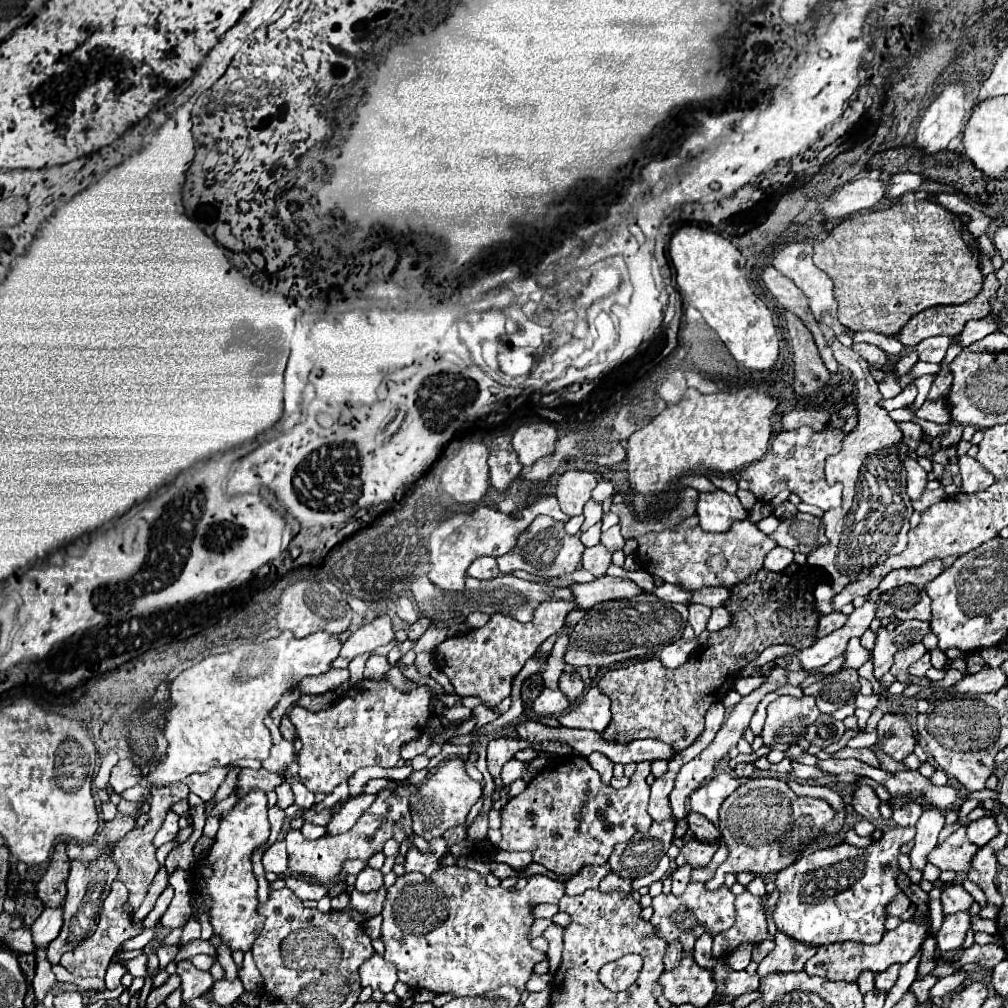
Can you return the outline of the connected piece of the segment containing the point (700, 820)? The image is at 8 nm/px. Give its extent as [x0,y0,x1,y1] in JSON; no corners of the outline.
[686,811,720,843]

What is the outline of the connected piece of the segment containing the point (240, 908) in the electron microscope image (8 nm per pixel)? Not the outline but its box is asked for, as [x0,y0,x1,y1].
[194,791,268,951]

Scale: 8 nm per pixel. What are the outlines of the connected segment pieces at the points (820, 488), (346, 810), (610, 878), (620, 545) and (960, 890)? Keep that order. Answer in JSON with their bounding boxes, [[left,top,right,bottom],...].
[[738,427,846,511],[326,795,374,833],[598,873,630,893],[600,525,624,553],[942,885,974,915]]

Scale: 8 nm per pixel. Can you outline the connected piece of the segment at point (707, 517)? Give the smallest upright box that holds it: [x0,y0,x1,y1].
[696,491,748,533]

